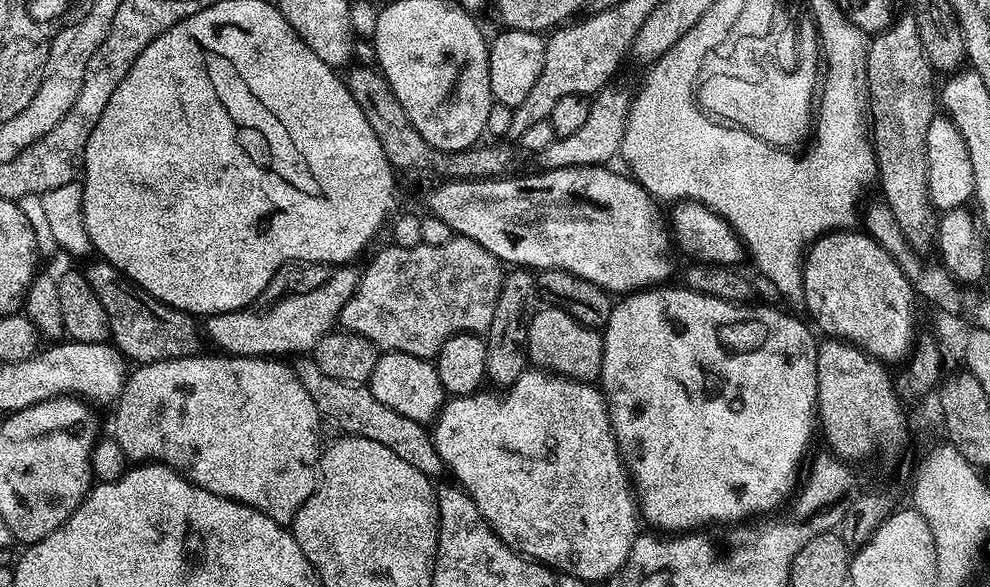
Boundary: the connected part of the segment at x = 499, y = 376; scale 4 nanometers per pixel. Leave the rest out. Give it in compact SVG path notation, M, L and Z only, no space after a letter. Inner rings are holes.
M512 270L505 275L498 294L498 306L494 306L494 322L490 322L486 333L487 379L496 383L493 385L510 385L529 367L528 331L538 307L536 296L538 300L538 280L531 271Z

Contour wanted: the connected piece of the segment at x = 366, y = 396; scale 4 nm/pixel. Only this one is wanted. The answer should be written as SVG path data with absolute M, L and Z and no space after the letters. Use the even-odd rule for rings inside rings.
M302 358L295 363L296 374L306 387L306 392L313 399L315 408L319 410L322 418L333 418L340 428L341 433L350 436L369 438L372 442L380 442L387 446L398 458L405 459L407 463L421 470L430 478L443 471L443 464L437 454L429 429L406 415L398 414L378 401L373 395L369 385L348 384L330 378L318 370L315 359Z

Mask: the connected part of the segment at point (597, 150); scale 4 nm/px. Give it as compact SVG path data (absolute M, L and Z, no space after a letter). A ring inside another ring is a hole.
M609 83L595 93L590 102L589 117L577 133L559 137L539 153L538 160L543 169L580 168L582 165L601 167L611 163L610 160L619 155L622 138L625 137L632 94L616 83Z

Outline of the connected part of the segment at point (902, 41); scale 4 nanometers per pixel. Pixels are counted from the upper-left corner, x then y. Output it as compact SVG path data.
M897 15L888 29L875 33L868 46L866 78L868 79L868 112L870 113L870 139L876 151L876 175L878 185L884 191L883 203L898 218L898 226L918 250L931 249L936 238L937 209L932 207L928 189L928 167L926 166L926 130L938 115L938 88L932 85L934 69L928 61L926 50L922 50L922 38L918 36L915 16Z

